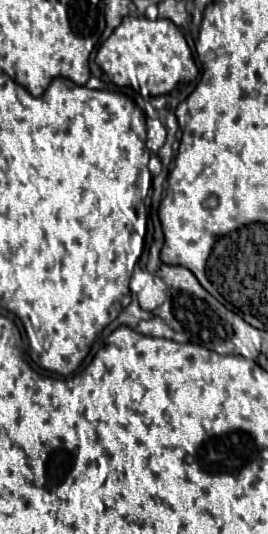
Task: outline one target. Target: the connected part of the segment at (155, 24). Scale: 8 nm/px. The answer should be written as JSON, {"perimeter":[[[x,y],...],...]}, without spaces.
{"perimeter":[[[126,16],[112,36],[98,48],[96,64],[104,70],[112,84],[133,85],[143,98],[168,94],[170,90],[180,89],[178,86],[192,82],[199,76],[199,69],[184,34],[170,20],[162,18],[148,20],[144,16]]]}

